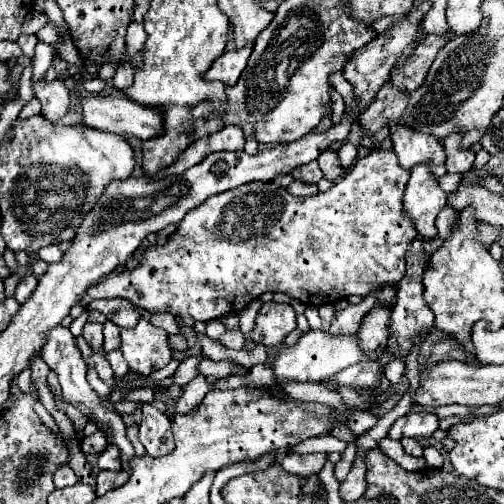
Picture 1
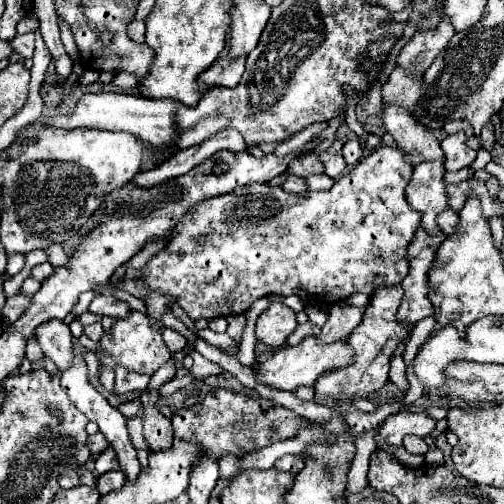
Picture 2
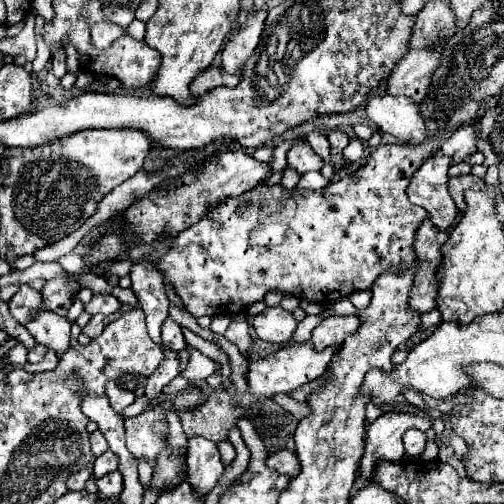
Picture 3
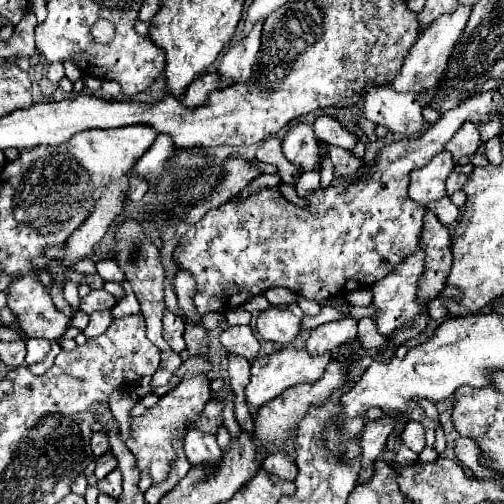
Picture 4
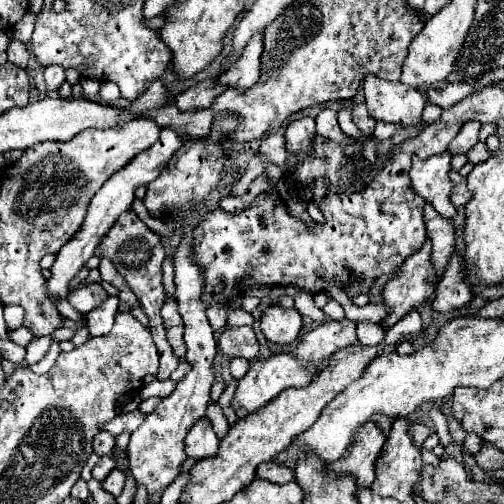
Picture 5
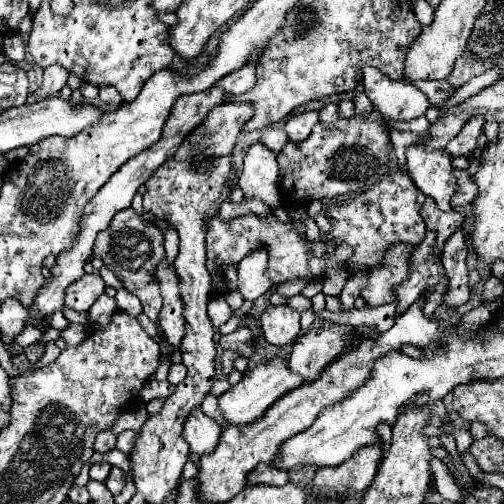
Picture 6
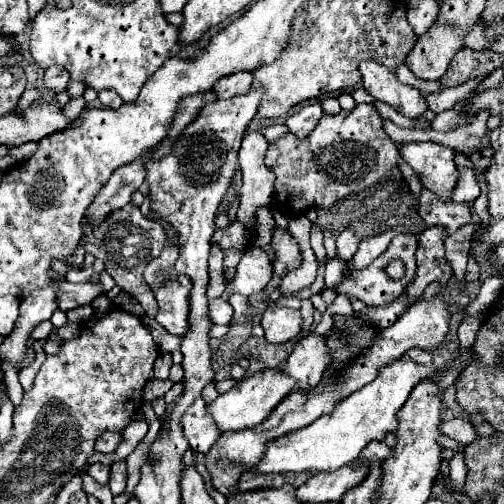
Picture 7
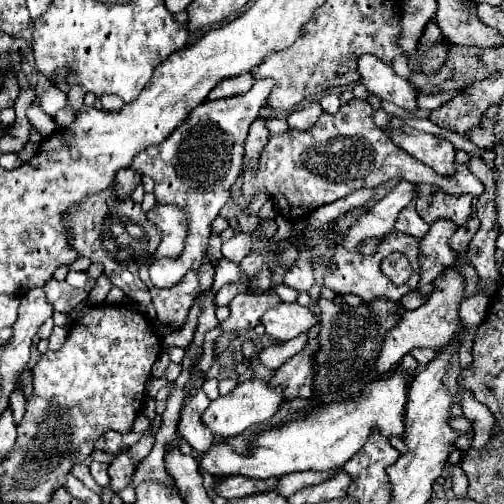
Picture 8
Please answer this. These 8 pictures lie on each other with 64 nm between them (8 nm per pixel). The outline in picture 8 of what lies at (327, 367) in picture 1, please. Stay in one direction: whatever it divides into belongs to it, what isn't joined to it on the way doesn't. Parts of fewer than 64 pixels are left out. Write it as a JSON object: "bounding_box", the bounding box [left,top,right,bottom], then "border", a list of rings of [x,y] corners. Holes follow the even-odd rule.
{"bounding_box":[202,378,284,438],"border":[[[250,378],[246,382],[240,382],[230,394],[218,396],[216,400],[212,400],[210,406],[206,408],[206,412],[202,414],[202,422],[218,438],[236,436],[250,426],[256,426],[256,424],[270,420],[278,412],[282,400],[284,400],[284,392],[280,392],[278,388],[268,388],[268,380]]]}

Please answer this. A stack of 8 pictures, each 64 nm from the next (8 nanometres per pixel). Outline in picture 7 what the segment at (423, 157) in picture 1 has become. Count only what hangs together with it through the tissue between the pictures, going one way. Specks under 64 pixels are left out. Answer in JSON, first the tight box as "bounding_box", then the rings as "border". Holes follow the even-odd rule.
{"bounding_box":[360,60,428,120],"border":[[[364,60],[360,64],[360,72],[364,90],[374,100],[396,108],[406,118],[414,120],[428,110],[424,96],[416,88],[402,84],[388,68],[382,68],[376,60]]]}

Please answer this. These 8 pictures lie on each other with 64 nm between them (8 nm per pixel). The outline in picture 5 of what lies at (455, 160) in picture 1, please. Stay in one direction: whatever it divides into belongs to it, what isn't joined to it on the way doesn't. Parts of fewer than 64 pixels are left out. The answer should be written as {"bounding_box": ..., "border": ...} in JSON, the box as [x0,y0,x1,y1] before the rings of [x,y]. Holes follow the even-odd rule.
{"bounding_box":[448,120,480,156],"border":[[[476,120],[466,122],[460,128],[458,136],[450,142],[448,152],[452,156],[456,156],[456,154],[468,154],[476,146],[476,142],[478,142],[478,130],[480,130],[480,122],[476,122]]]}

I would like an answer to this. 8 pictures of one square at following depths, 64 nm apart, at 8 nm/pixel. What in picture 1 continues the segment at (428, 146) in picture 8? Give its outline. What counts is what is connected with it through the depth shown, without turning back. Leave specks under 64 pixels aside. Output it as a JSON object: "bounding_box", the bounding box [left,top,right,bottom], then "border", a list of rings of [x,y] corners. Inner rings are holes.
{"bounding_box":[402,164,446,240],"border":[[[418,164],[412,168],[402,196],[402,206],[416,232],[424,240],[436,238],[438,230],[434,226],[434,220],[438,212],[446,206],[446,194],[438,186],[438,180],[430,174],[426,164]]]}

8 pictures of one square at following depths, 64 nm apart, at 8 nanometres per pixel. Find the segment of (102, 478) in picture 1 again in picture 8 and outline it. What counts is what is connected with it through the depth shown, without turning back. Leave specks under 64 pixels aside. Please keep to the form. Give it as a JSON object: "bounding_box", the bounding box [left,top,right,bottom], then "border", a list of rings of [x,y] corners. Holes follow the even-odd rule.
{"bounding_box":[108,452,136,492],"border":[[[128,452],[118,454],[116,460],[110,464],[110,470],[108,470],[110,480],[112,480],[112,482],[110,482],[112,492],[120,492],[122,488],[126,488],[126,486],[130,484],[130,480],[132,480],[134,470],[136,470],[136,466],[132,464],[130,454],[128,454]]]}

